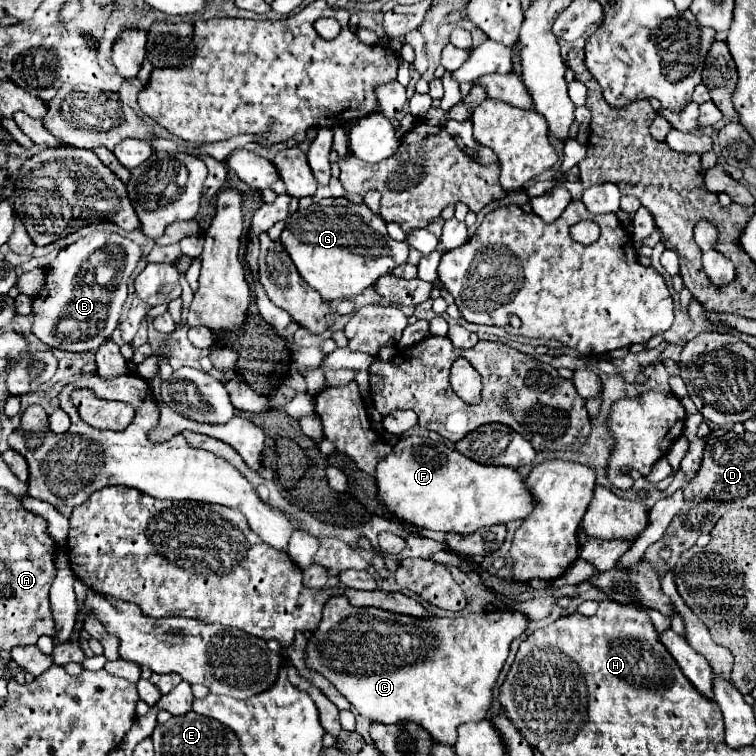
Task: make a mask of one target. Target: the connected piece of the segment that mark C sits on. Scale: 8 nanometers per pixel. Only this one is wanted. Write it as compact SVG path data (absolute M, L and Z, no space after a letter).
M337 595L327 601L323 619L305 645L305 659L307 669L321 673L359 715L379 723L415 721L427 729L435 741L453 745L461 723L489 717L487 709L493 699L491 689L509 655L509 645L527 629L527 625L527 615L509 607L465 617L411 619L383 609L353 607L347 597Z

